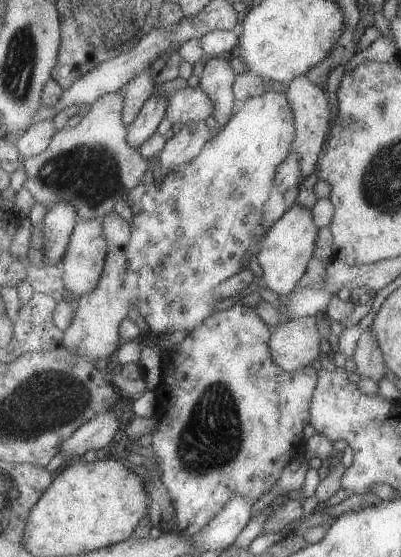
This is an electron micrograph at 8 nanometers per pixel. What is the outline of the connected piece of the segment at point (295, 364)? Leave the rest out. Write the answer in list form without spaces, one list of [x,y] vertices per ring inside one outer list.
[[[315,316],[279,322],[270,331],[270,357],[281,370],[293,372],[318,358],[320,339]]]

